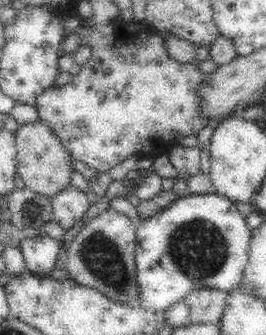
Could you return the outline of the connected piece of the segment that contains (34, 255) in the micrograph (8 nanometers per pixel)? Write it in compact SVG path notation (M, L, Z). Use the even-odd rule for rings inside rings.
M43 234L36 238L21 238L20 246L25 261L26 270L32 274L47 274L51 272L58 262L60 254L60 242Z

